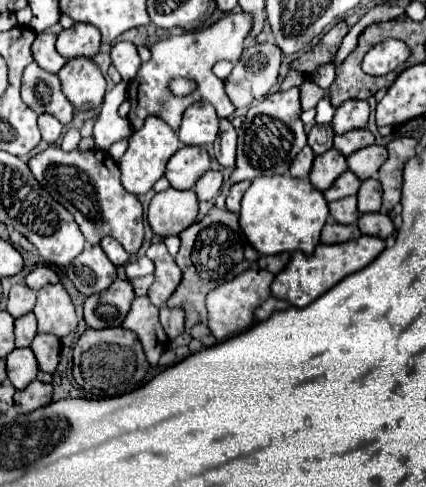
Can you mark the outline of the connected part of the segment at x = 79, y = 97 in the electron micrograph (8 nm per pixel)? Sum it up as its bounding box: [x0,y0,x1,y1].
[58,58,106,110]

